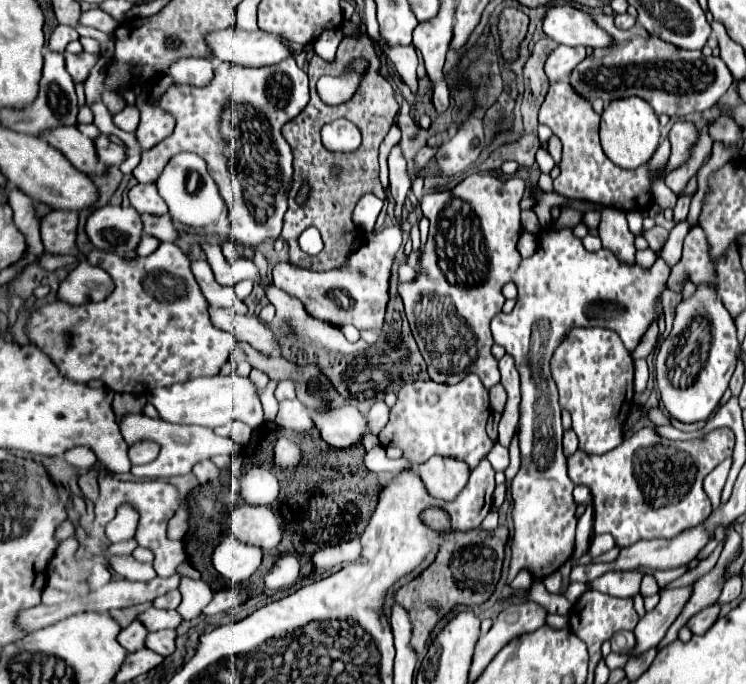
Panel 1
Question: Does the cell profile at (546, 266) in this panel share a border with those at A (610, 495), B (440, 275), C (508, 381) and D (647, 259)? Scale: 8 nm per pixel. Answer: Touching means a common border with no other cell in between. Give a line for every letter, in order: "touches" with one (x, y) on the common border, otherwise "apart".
A: touches (568, 472)
B: touches (490, 327)
C: touches (515, 367)
D: touches (646, 268)

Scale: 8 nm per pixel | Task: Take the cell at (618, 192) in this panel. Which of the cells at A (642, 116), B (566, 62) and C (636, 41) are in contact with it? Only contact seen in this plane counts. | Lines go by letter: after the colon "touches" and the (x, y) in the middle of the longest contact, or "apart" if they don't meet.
A: touches (607, 156)
B: touches (559, 79)
C: touches (576, 92)

